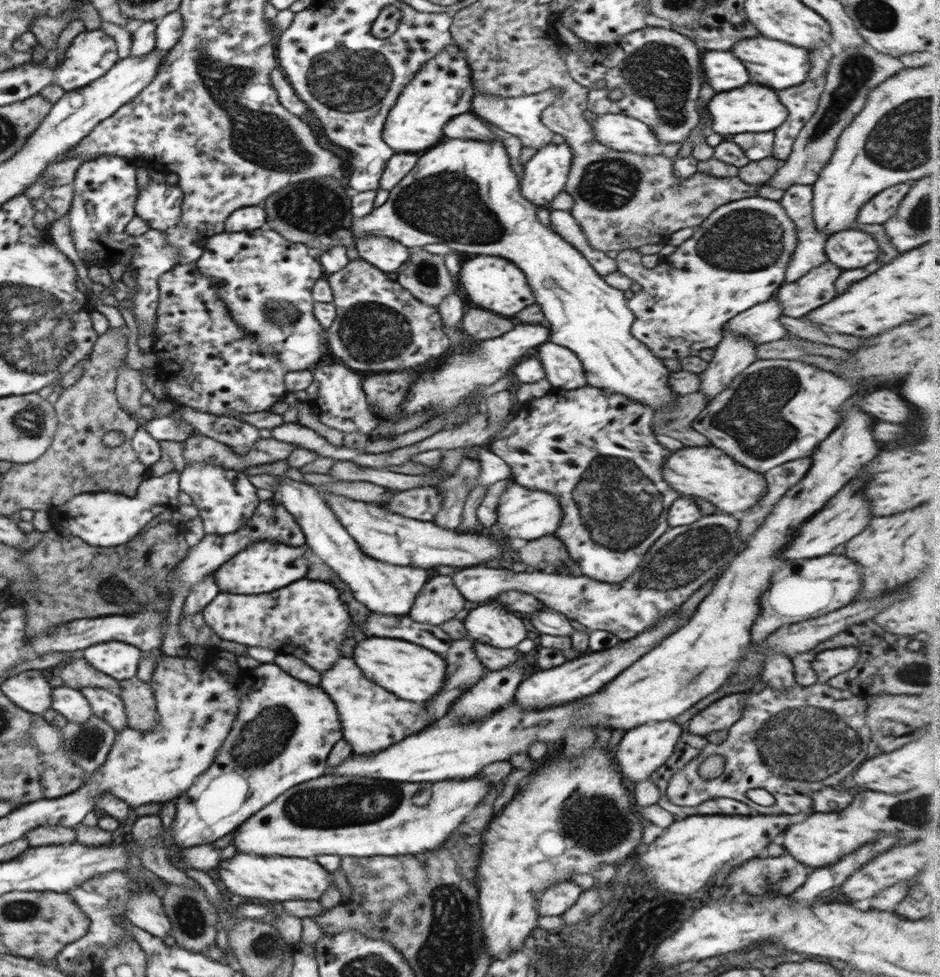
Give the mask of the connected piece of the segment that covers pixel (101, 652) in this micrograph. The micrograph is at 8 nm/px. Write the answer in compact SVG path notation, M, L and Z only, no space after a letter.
M108 641L86 647L83 657L97 671L119 681L136 677L142 651L125 642Z

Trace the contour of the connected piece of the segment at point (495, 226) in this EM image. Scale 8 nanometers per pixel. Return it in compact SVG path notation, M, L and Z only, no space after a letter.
M450 138L426 154L422 152L414 168L389 190L386 202L370 214L354 219L351 231L354 240L364 235L385 236L411 249L436 243L467 254L495 255L496 250L500 250L500 258L509 259L525 274L536 303L550 323L550 342L577 354L588 385L633 398L652 407L654 412L672 410L680 396L669 387L667 378L672 373L665 368L662 359L632 335L635 315L628 309L623 290L610 286L577 248L543 225L537 217L537 209L533 202L522 196L521 180L514 173L510 157L500 140L484 142Z

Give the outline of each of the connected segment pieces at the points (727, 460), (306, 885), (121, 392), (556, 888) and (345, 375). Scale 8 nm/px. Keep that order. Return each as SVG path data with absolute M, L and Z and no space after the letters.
M715 445L708 446L686 446L674 451L663 466L663 477L670 486L673 486L679 493L690 494L694 497L704 498L719 508L721 512L734 516L734 512L744 512L752 506L756 506L764 494L766 494L766 480L762 474L738 464L730 455Z
M236 854L230 860L222 861L216 868L224 888L246 898L255 898L261 902L274 902L278 905L286 901L320 900L320 896L330 888L332 876L313 858L295 858L290 856L250 856Z
M128 364L120 366L118 378L116 378L115 393L120 406L130 414L134 414L142 408L140 396L145 388L141 380L141 372L132 370Z
M564 880L549 886L544 894L537 899L539 917L558 916L566 913L583 893L582 889L572 880Z
M331 355L322 361L313 372L313 383L306 388L306 401L312 414L318 416L322 424L330 429L336 429L343 434L359 432L369 435L379 422L370 410L367 396L362 388L363 372L356 372L336 361Z

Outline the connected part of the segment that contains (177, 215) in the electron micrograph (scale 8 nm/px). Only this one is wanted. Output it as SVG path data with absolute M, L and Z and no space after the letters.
M149 179L148 186L139 190L134 203L135 216L139 216L154 230L165 231L181 219L182 189Z

